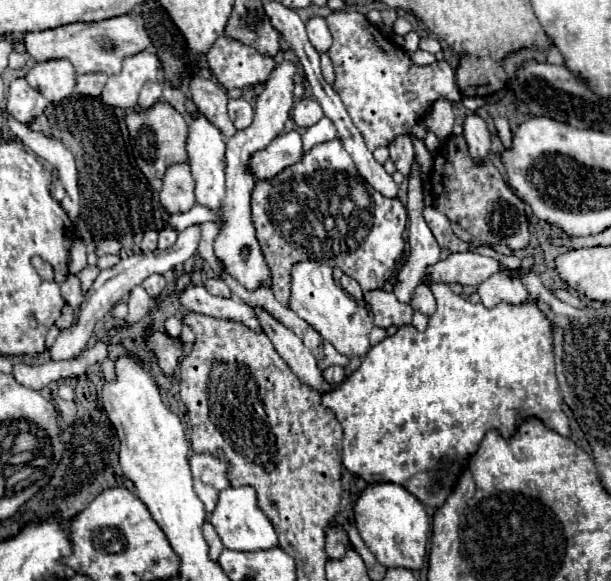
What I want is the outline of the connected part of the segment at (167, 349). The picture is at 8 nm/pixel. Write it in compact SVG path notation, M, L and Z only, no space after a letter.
M152 330L150 338L146 342L154 350L162 372L164 374L174 372L176 366L178 366L178 358L182 356L182 342L176 340L176 338L170 338L168 334L156 332L156 330Z

